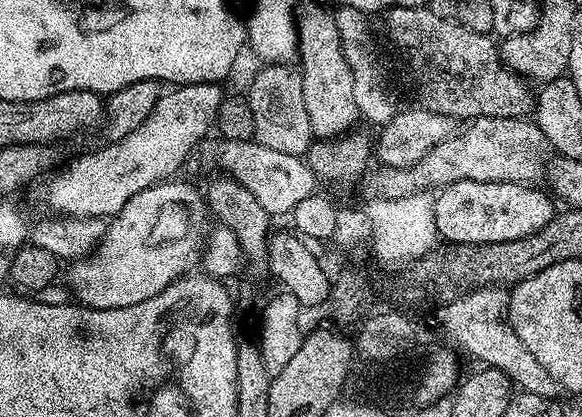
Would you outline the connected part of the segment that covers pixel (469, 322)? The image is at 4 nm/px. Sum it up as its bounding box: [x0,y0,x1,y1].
[438,284,560,399]

